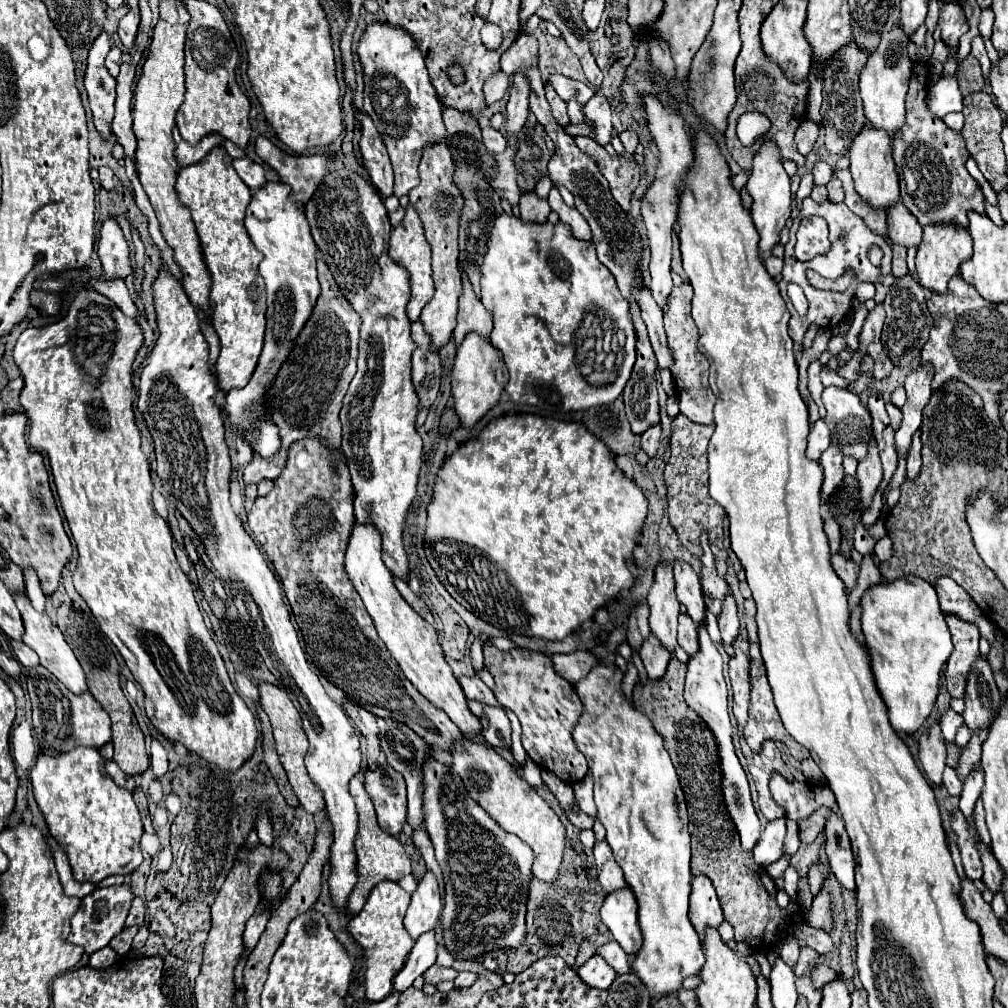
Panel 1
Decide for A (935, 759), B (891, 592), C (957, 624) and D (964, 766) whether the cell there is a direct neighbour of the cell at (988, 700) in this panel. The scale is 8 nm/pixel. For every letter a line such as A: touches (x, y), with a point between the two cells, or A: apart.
A: apart
B: apart
C: touches (966, 676)
D: touches (980, 728)

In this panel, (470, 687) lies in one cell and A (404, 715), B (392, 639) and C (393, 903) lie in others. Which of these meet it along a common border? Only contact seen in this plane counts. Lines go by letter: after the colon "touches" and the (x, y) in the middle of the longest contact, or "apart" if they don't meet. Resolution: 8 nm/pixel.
A: apart
B: touches (462, 690)
C: apart

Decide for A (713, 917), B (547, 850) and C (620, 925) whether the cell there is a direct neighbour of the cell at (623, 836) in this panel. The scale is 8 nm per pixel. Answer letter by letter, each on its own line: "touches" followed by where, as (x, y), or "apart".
A: touches (688, 910)
B: apart
C: touches (637, 920)

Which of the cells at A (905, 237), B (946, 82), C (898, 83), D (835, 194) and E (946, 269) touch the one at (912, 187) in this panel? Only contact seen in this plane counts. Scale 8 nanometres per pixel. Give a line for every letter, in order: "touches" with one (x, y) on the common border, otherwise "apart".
A: touches (911, 212)
B: touches (928, 106)
C: touches (905, 101)
D: apart
E: touches (946, 222)

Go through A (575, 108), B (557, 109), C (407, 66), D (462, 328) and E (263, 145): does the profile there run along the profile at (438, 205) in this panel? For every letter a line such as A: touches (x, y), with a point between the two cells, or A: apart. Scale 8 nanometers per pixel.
A: apart
B: apart
C: touches (420, 160)
D: touches (457, 302)
E: apart

